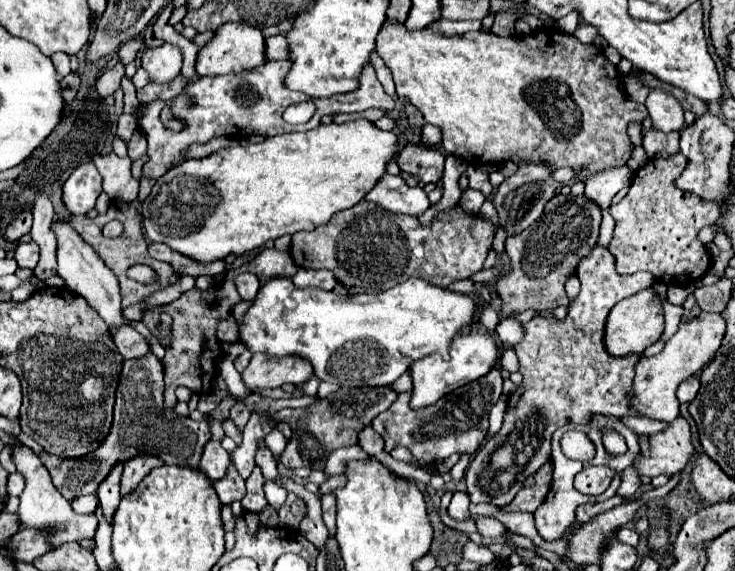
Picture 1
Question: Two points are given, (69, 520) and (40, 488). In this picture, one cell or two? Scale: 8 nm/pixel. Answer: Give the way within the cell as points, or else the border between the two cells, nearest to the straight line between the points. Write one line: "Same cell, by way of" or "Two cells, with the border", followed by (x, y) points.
Same cell, by way of (45, 512)

